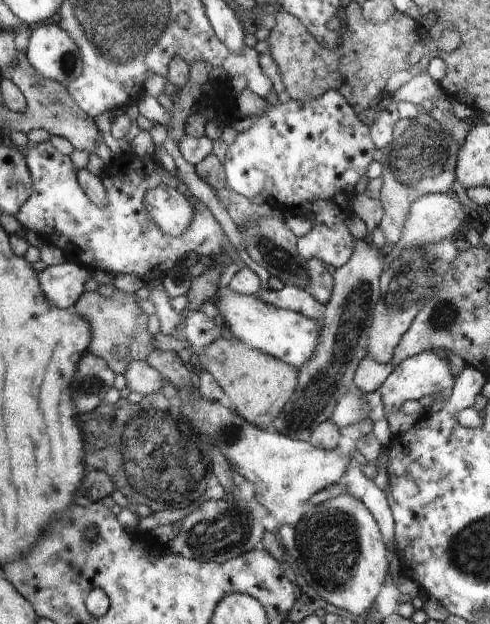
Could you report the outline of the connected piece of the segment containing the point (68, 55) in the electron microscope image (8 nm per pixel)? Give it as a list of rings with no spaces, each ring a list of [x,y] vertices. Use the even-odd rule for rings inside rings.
[[[58,24],[39,26],[33,30],[25,55],[41,77],[61,85],[75,81],[84,71],[80,48]]]

